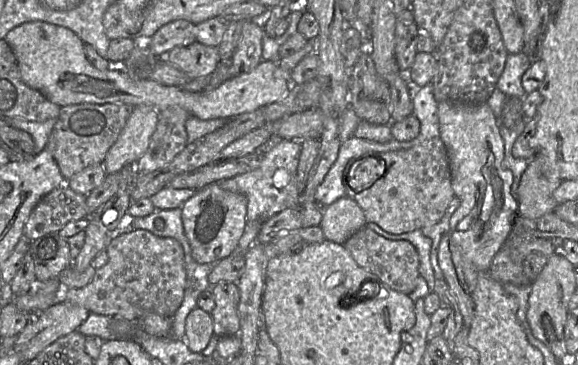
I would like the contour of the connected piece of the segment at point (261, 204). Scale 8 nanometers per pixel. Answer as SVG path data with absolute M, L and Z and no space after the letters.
M273 135L254 151L254 154L264 154L257 169L216 183L224 190L245 195L248 200L247 222L259 221L263 224L285 209L300 208L301 193L297 186L297 167L301 149L298 140L282 139L280 136Z

